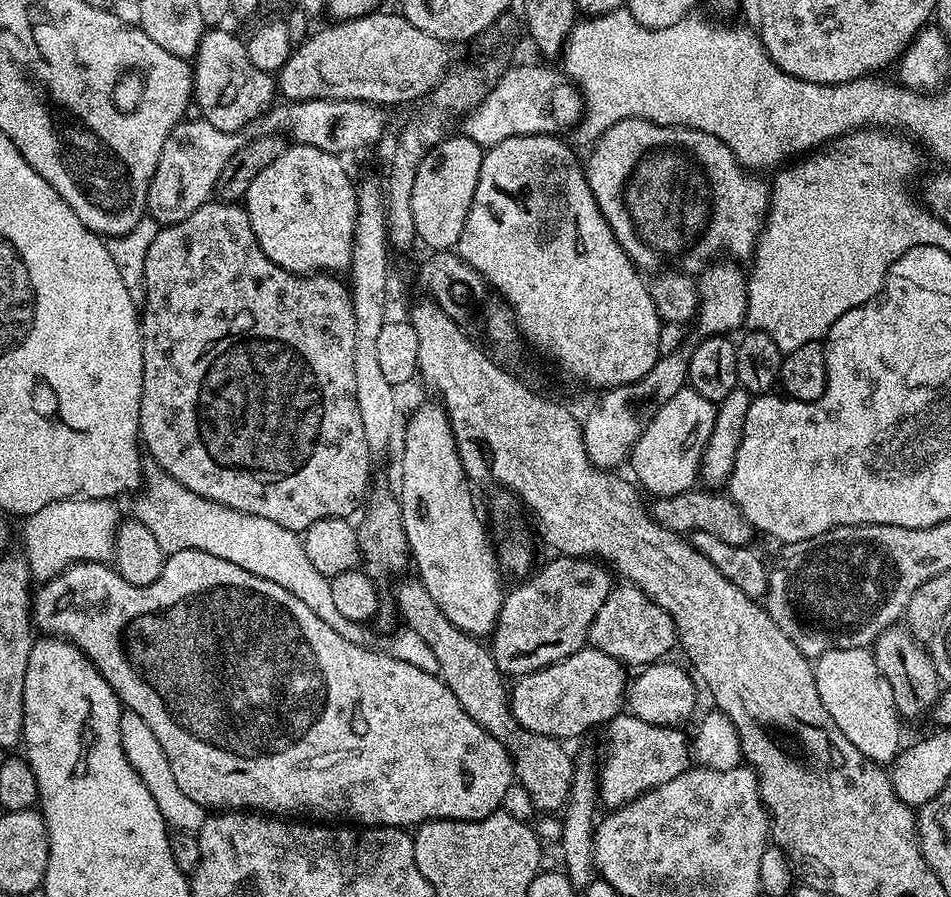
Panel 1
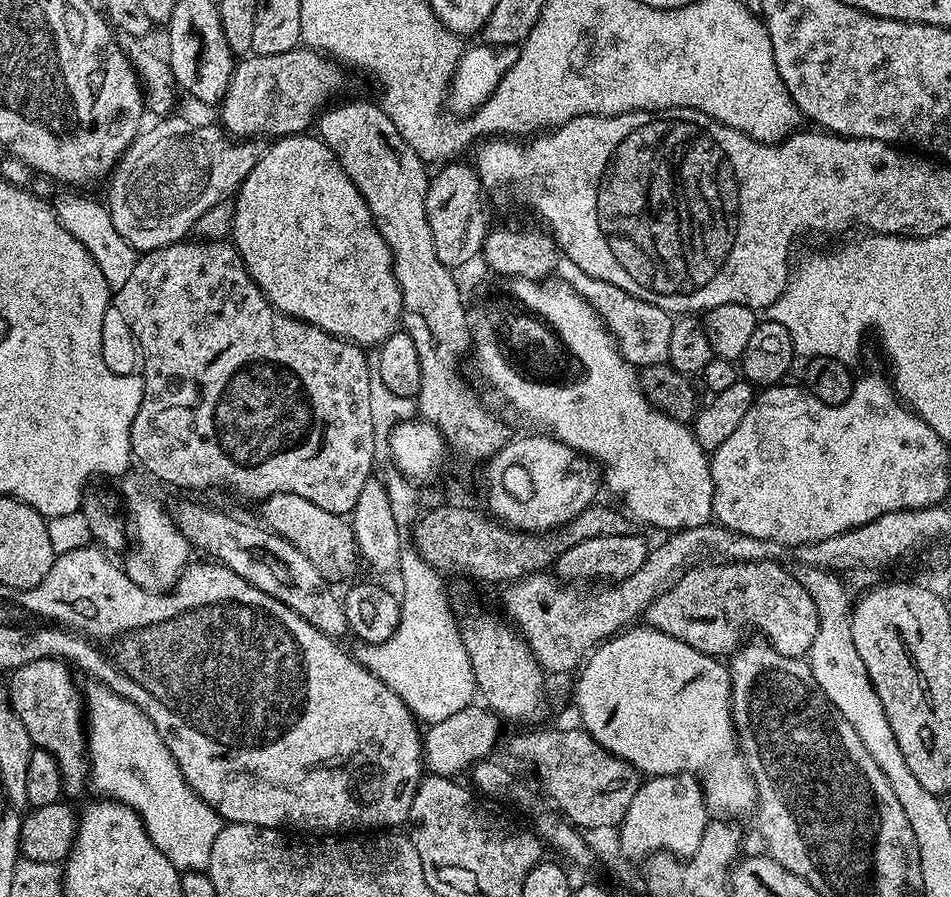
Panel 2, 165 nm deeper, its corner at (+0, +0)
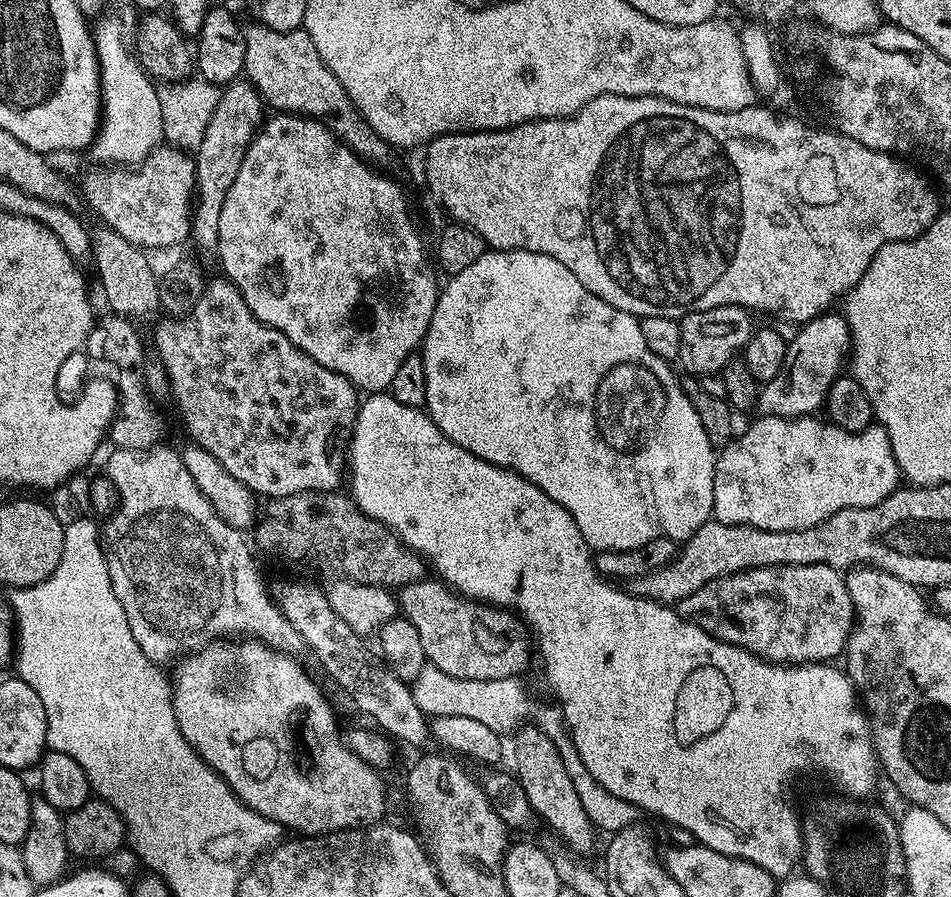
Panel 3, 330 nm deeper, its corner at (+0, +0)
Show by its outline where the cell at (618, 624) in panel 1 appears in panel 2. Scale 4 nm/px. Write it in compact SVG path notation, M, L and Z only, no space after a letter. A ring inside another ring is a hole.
M759 560L758 562L700 562L680 573L671 586L650 602L646 611L647 627L657 628L662 634L670 634L670 638L678 638L678 642L686 642L686 646L694 646L707 656L717 658L731 657L740 647L743 634L747 628L757 628L759 635L771 644L778 654L807 657L811 643L819 630L818 610L811 600L811 594L799 585L787 567L780 562Z

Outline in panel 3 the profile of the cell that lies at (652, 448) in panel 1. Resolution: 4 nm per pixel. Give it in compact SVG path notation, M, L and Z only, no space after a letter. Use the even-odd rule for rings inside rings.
M832 315L817 316L795 333L794 343L790 348L790 367L772 380L763 381L759 389L755 411L760 416L812 416L824 408L824 399L828 397L832 383L841 375L843 368L840 367L843 364L845 367L846 357L852 346L848 321L843 315Z

